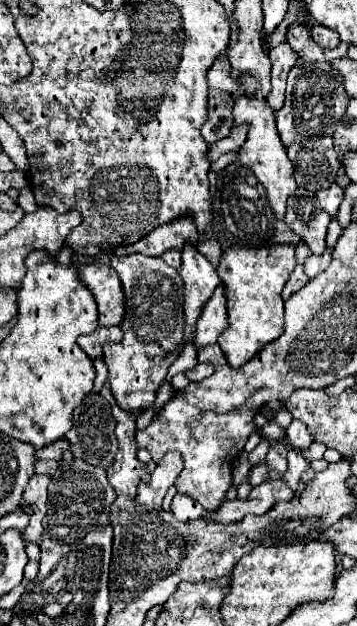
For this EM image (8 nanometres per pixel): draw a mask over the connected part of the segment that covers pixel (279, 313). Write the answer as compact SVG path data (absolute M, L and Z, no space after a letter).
M271 245L271 247L229 247L221 255L219 277L225 287L229 327L219 337L219 345L231 367L241 367L267 343L275 341L283 333L283 299L281 291L289 273L295 269L295 247Z

